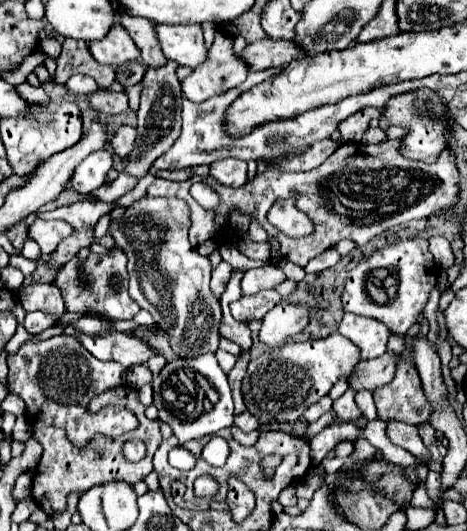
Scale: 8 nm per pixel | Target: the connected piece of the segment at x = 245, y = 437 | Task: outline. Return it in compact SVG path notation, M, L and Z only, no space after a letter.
M232 426L230 428L232 430L232 436L234 436L234 440L236 442L240 442L240 444L244 444L244 446L250 446L250 444L254 444L256 440L258 440L258 430L254 430L254 432L242 432L242 430L238 430L236 426Z

